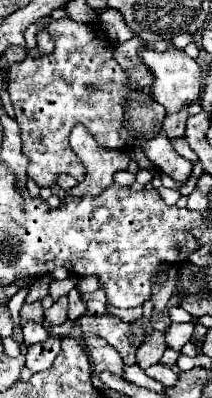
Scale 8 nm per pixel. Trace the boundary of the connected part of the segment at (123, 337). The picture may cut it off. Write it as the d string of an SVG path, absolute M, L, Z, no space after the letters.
M83 313L77 319L77 325L83 331L89 329L91 333L107 339L107 343L117 349L117 353L121 355L125 365L135 365L137 363L137 359L135 359L137 347L131 343L131 335L133 335L131 333L131 323L125 323L111 313L103 313L103 315Z

